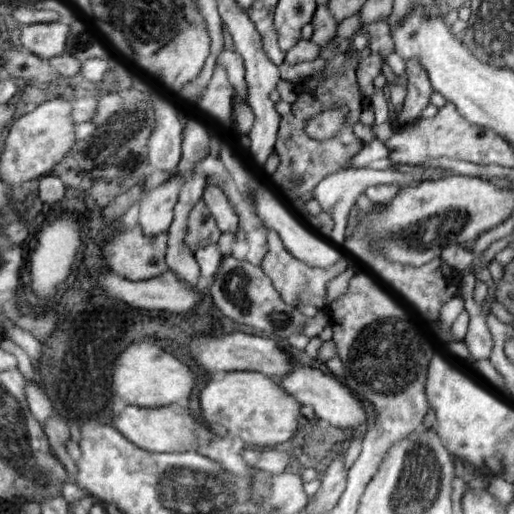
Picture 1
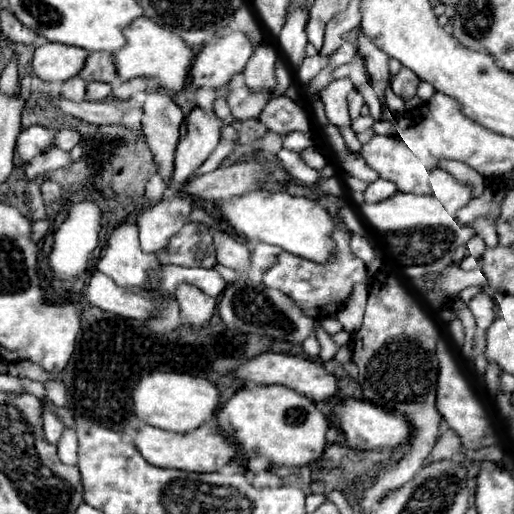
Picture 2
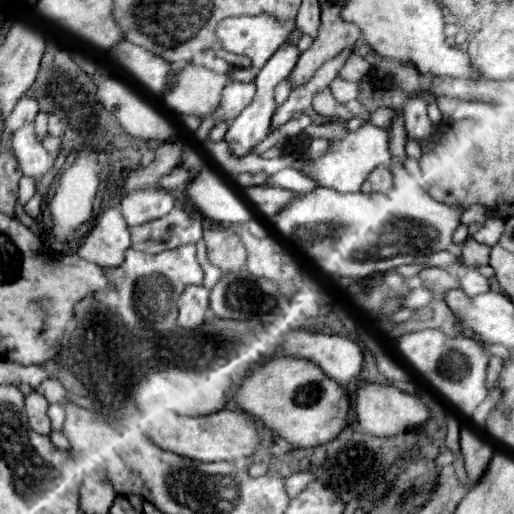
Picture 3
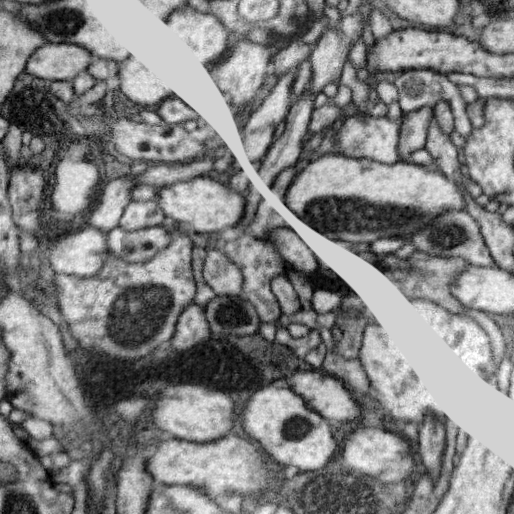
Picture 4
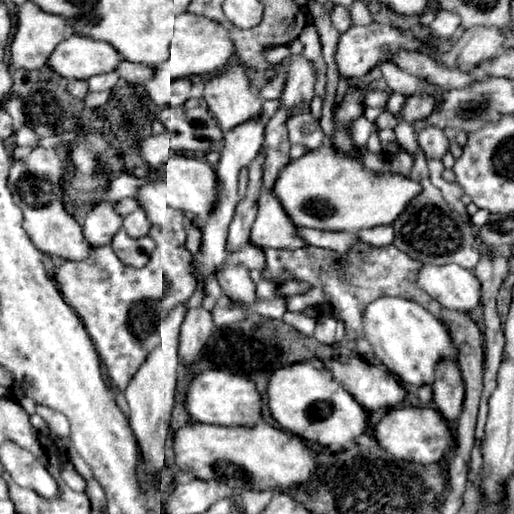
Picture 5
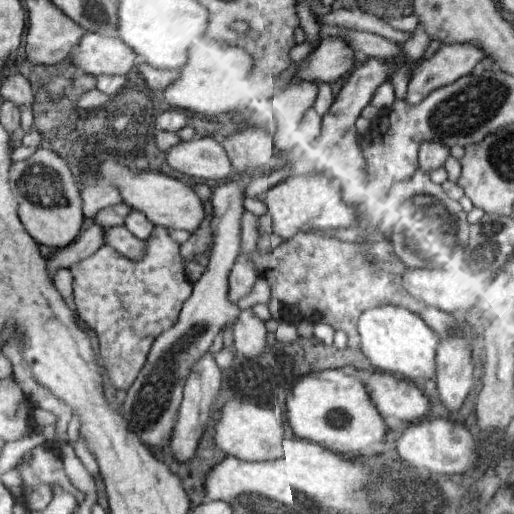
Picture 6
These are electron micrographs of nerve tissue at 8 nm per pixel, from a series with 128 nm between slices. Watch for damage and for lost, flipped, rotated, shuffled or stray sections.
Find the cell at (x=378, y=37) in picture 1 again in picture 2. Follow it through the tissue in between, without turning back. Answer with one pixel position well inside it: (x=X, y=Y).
(x=376, y=64)

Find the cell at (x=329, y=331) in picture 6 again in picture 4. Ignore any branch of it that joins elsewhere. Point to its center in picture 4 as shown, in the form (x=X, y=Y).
(x=315, y=358)

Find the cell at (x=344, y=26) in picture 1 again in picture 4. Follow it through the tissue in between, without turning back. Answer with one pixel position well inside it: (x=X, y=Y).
(x=305, y=75)

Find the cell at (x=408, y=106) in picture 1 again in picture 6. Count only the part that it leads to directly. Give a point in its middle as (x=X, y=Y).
(x=432, y=157)

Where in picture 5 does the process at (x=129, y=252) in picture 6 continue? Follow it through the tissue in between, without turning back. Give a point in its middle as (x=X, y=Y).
(x=135, y=252)

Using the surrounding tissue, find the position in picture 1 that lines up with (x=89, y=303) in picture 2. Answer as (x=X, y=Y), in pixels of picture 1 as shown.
(x=81, y=288)

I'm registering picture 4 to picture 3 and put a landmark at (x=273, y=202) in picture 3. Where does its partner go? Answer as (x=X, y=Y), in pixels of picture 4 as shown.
(x=296, y=180)

